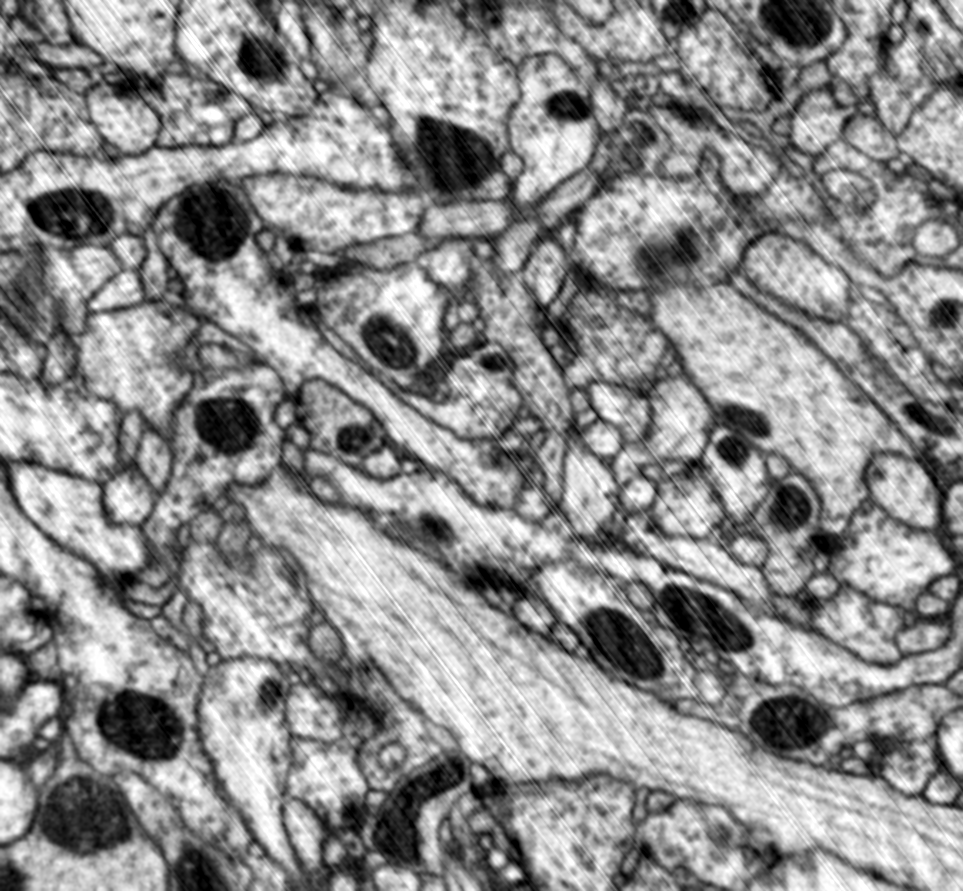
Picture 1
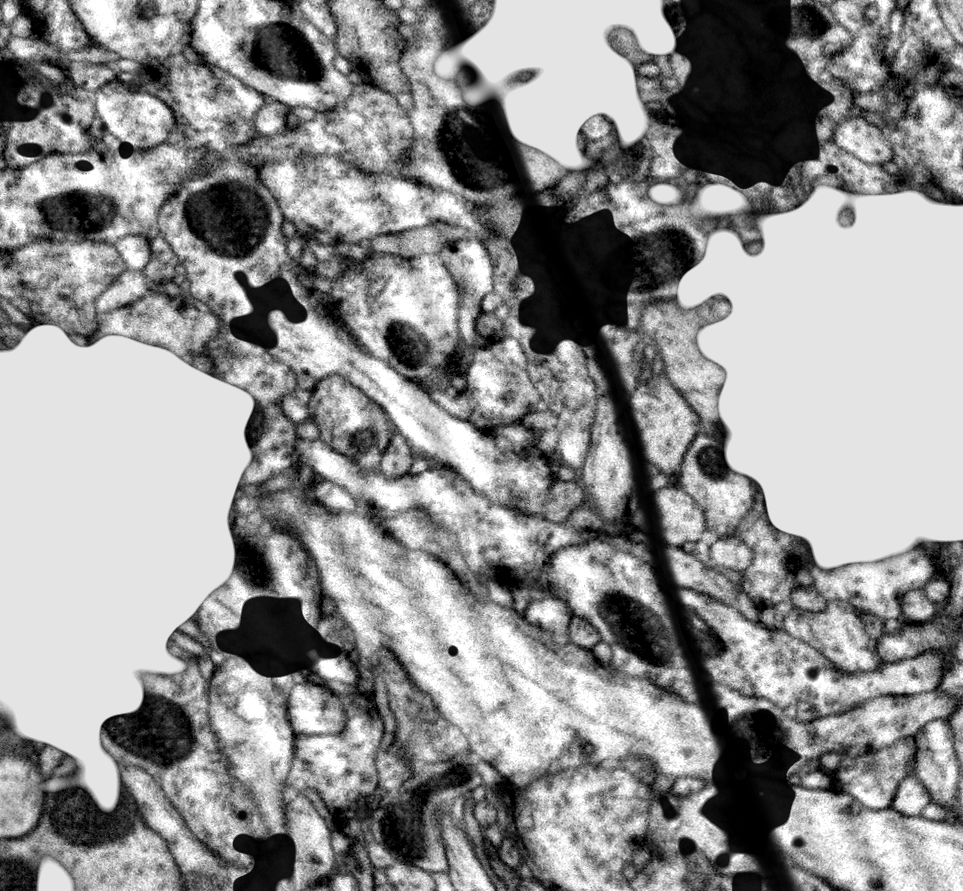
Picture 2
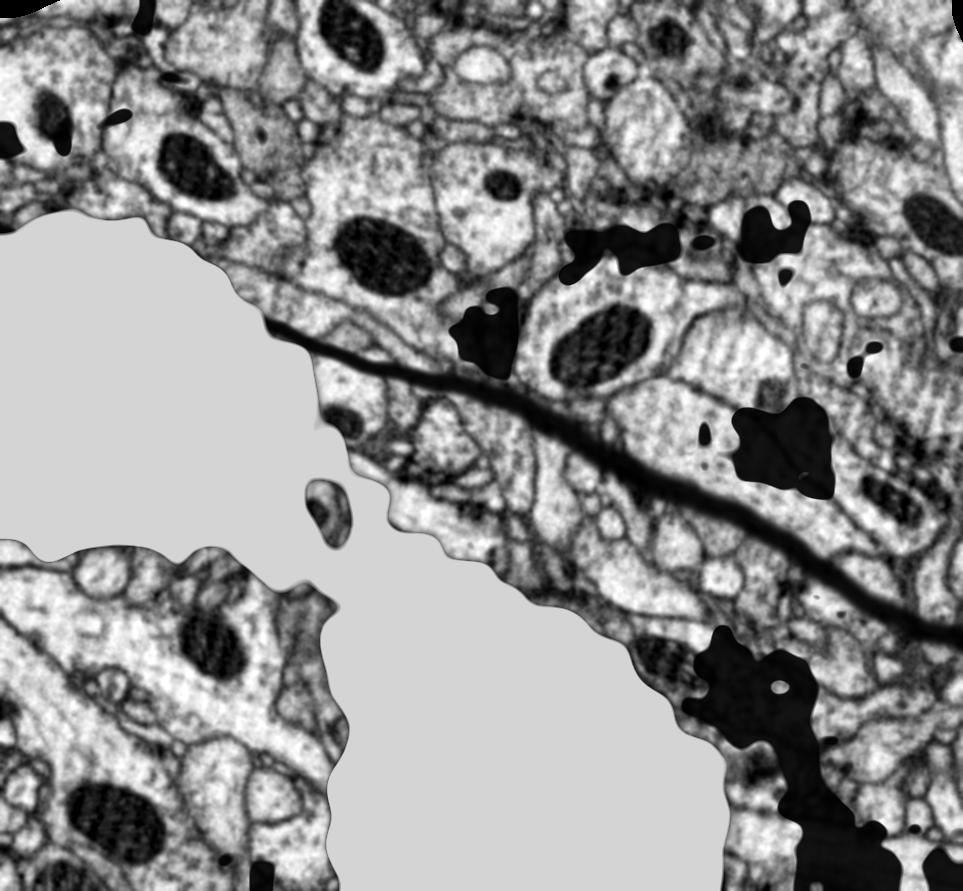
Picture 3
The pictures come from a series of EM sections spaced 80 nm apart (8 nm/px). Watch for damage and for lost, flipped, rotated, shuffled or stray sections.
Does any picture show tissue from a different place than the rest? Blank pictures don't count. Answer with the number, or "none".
none

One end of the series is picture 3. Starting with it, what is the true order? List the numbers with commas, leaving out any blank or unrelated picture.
3, 2, 1

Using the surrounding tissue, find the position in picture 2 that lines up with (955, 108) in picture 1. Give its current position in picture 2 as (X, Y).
(950, 110)

